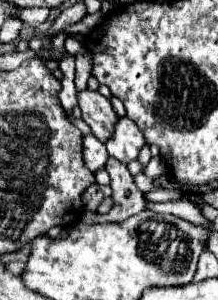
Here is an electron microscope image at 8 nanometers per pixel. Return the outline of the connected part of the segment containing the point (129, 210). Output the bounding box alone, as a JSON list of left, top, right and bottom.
[85,158,145,222]

